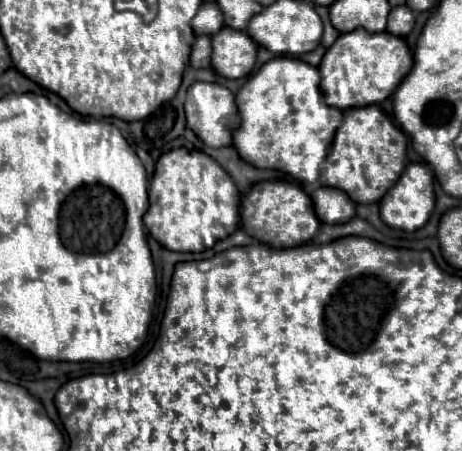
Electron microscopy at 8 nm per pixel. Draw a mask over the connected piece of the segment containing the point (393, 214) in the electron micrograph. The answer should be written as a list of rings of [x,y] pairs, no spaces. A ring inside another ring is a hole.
[[[408,164],[398,182],[380,200],[380,218],[394,230],[414,232],[422,228],[434,210],[434,172],[426,164]]]

